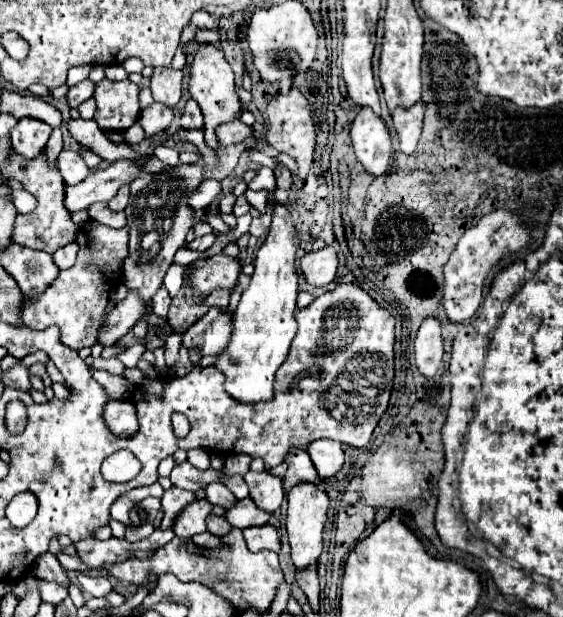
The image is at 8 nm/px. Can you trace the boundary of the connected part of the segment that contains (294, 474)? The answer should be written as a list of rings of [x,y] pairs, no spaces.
[[[290,451],[290,457],[286,459],[288,463],[288,471],[286,475],[282,477],[284,481],[284,489],[292,489],[296,483],[318,483],[318,487],[322,485],[312,461],[310,461],[310,455],[306,451]]]

